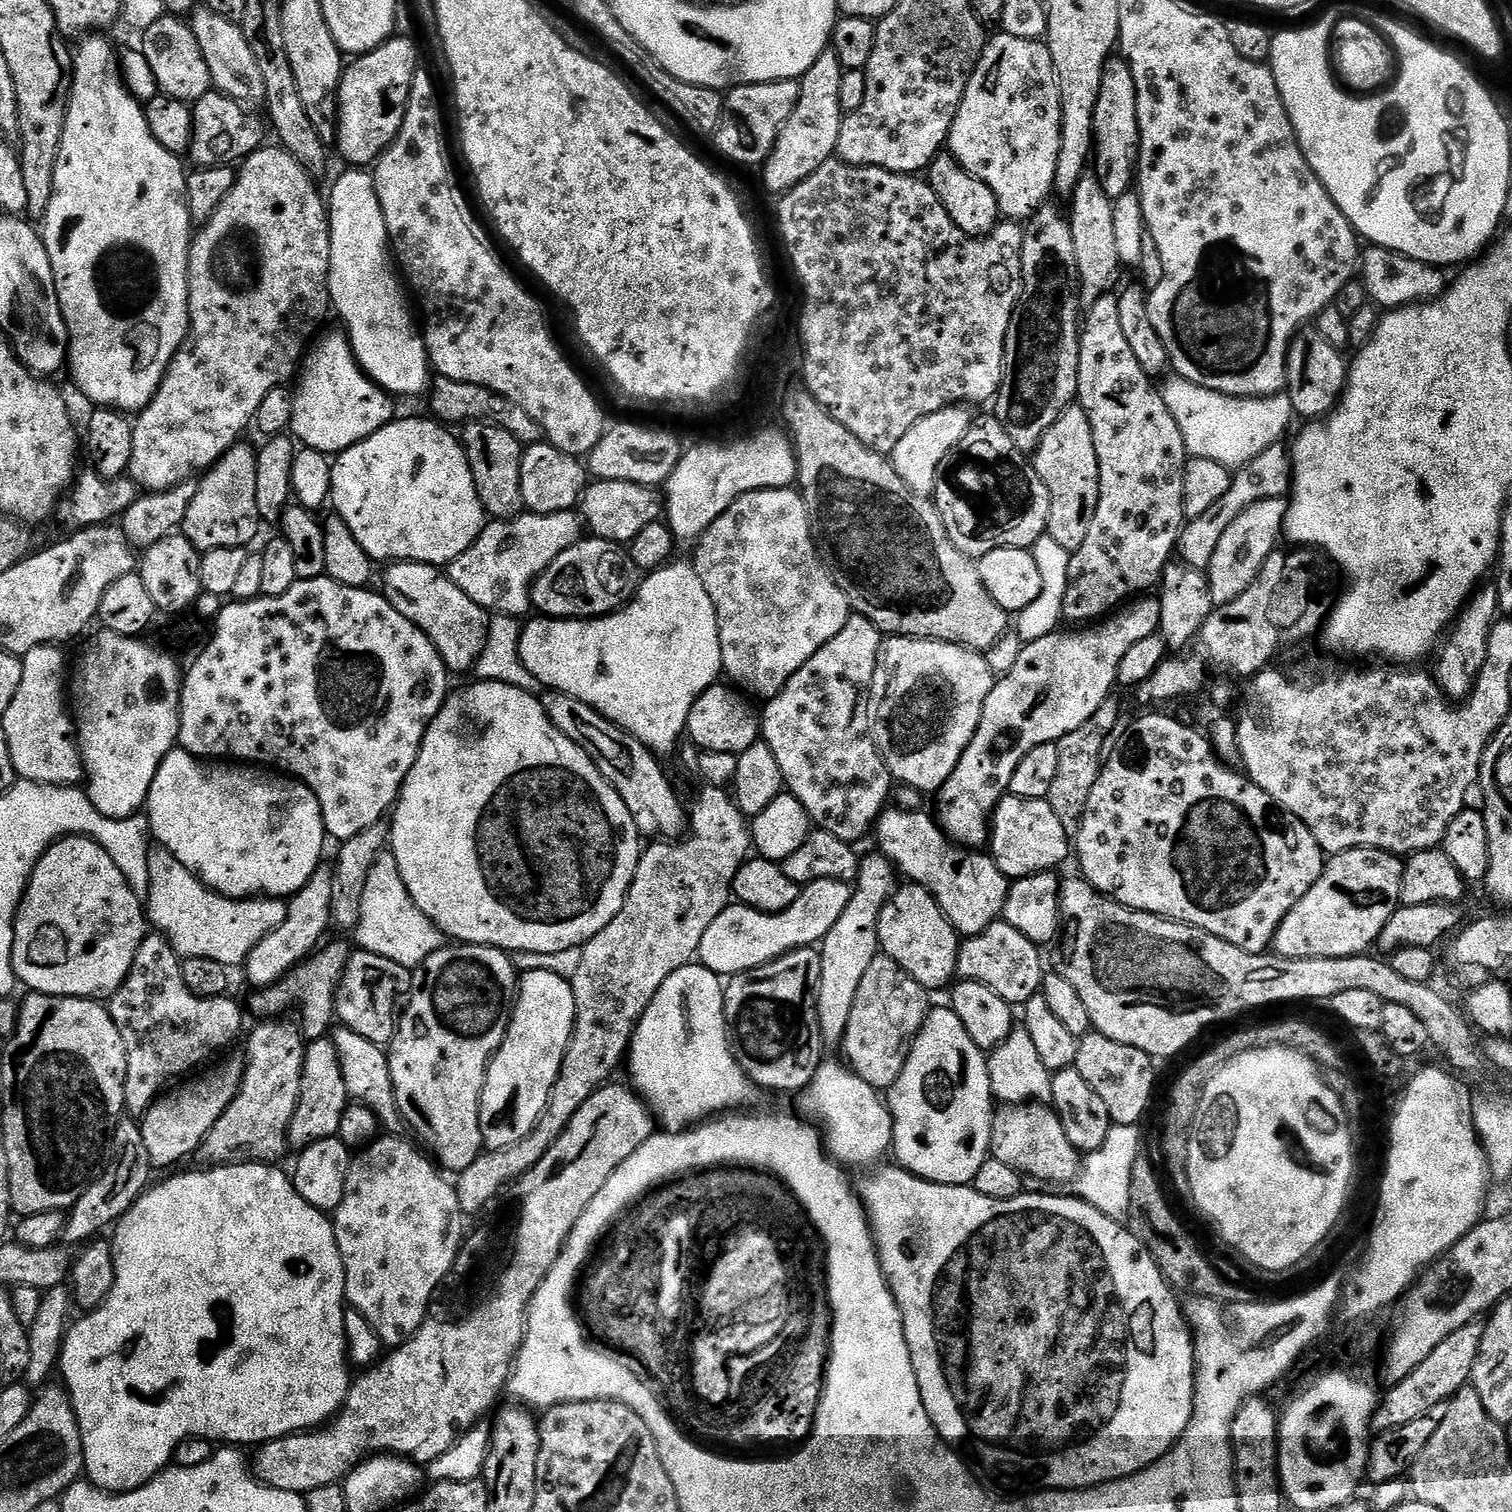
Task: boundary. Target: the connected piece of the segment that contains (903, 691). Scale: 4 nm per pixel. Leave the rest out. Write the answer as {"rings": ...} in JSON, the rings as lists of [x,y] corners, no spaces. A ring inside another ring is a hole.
{"rings":[[[888,636],[883,641],[882,648],[886,656],[892,659],[892,677],[889,678],[888,689],[885,690],[884,697],[880,700],[880,709],[876,712],[876,725],[872,729],[870,728],[870,735],[875,740],[876,749],[886,762],[893,781],[900,783],[901,780],[902,783],[909,784],[910,787],[917,788],[920,792],[935,794],[944,785],[946,778],[950,778],[950,774],[954,774],[954,766],[958,766],[966,746],[970,746],[970,742],[978,730],[978,722],[982,718],[982,710],[986,706],[986,698],[990,694],[994,683],[992,671],[987,659],[979,651],[964,648],[960,644],[947,644],[941,640],[918,640],[914,636]]]}

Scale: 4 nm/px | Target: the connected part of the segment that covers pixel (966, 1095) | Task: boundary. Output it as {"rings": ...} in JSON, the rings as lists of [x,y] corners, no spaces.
{"rings":[[[944,1006],[944,1008],[933,1007],[929,1011],[928,1017],[925,1018],[924,1024],[920,1027],[920,1033],[914,1038],[910,1054],[902,1066],[902,1074],[898,1074],[898,1078],[892,1083],[891,1088],[887,1089],[886,1103],[888,1111],[892,1114],[892,1138],[890,1144],[891,1147],[896,1147],[895,1163],[899,1167],[914,1173],[915,1176],[919,1176],[922,1180],[930,1180],[934,1184],[971,1185],[972,1179],[978,1174],[978,1166],[982,1166],[982,1162],[989,1159],[990,1156],[990,1130],[992,1129],[994,1097],[990,1086],[988,1056],[985,1049],[979,1048],[974,1042],[974,1038],[970,1038],[970,1034],[966,1034],[966,1026],[962,1026],[962,1018],[958,1018],[958,1014],[954,1014],[954,1010],[950,1006]]]}

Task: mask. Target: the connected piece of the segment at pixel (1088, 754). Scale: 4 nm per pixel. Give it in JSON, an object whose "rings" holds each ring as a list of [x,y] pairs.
{"rings":[[[1111,696],[1105,699],[1102,706],[1082,726],[1078,726],[1077,730],[1071,731],[1056,742],[1058,746],[1057,775],[1050,786],[1048,801],[1069,838],[1076,836],[1080,820],[1084,816],[1090,791],[1102,767],[1102,759],[1108,744],[1106,740],[1113,731],[1113,734],[1117,731],[1116,726],[1120,720],[1120,702],[1117,698]]]}

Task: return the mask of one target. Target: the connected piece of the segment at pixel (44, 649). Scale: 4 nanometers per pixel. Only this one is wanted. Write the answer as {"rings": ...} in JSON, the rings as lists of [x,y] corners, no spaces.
{"rings":[[[43,644],[22,657],[24,661],[22,686],[18,686],[18,694],[14,694],[14,702],[10,702],[6,714],[2,717],[2,731],[6,734],[12,765],[19,779],[29,780],[35,784],[76,786],[85,779],[84,760],[80,757],[74,720],[66,703],[66,672],[64,676],[64,656],[60,652],[63,651],[59,647]]]}

